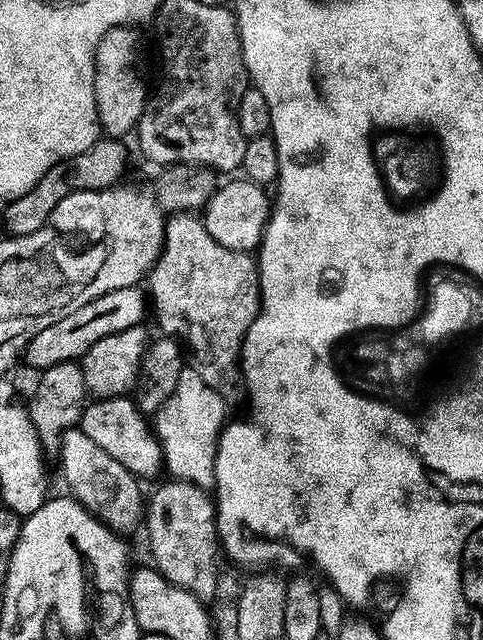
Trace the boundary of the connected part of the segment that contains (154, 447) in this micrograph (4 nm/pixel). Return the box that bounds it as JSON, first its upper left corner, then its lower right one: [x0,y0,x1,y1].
[80,396,163,480]

